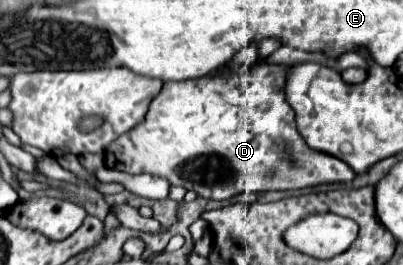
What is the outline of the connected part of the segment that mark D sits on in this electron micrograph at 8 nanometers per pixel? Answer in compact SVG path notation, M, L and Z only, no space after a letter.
M252 65L250 73L242 77L200 77L184 79L176 83L164 83L162 91L152 99L144 121L112 141L104 153L104 165L108 169L124 171L130 175L148 173L166 179L172 187L180 185L188 191L196 191L204 199L230 199L238 193L260 191L288 191L304 189L320 183L352 181L354 171L340 159L310 149L296 131L294 111L286 103L284 83L288 69L284 65Z

